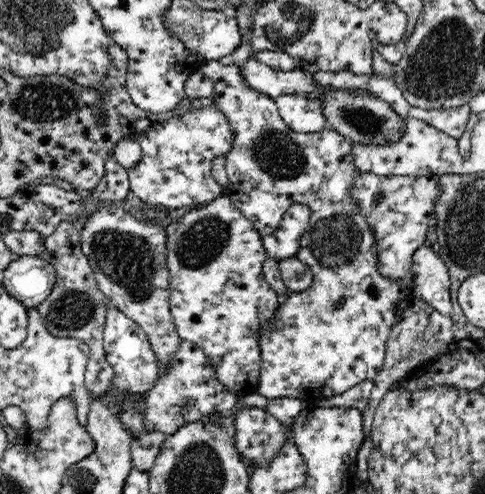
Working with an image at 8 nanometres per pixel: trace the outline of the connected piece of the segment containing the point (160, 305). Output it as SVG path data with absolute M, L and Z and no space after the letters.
M124 203L108 206L104 204L87 218L80 236L84 256L93 270L98 289L109 299L110 305L118 308L145 330L158 363L160 366L162 364L166 366L180 349L182 341L176 332L169 302L169 273L166 262L168 247L165 228L156 222L138 220L136 216L132 216L132 212L129 212Z

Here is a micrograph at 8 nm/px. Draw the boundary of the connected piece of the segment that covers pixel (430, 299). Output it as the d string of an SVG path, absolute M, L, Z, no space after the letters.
M422 245L415 250L412 270L416 275L416 294L419 304L429 307L444 316L450 316L455 308L455 299L450 293L450 273L439 253Z

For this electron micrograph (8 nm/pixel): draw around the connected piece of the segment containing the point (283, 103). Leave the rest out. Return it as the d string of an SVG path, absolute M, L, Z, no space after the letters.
M300 93L285 94L275 98L282 120L294 132L316 132L327 128L323 116L324 103L320 97L304 97Z

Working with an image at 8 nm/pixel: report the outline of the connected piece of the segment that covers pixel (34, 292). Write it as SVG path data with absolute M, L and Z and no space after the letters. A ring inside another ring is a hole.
M19 256L4 272L4 289L24 307L37 308L52 294L56 269L39 256Z

